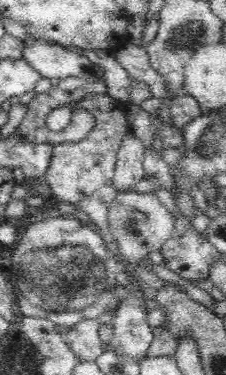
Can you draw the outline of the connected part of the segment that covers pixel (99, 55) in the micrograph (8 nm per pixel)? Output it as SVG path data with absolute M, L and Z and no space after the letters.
M84 49L84 57L88 58L92 64L102 66L105 71L104 82L107 84L107 93L114 100L128 103L130 101L130 79L127 70L124 70L114 55L103 50Z

